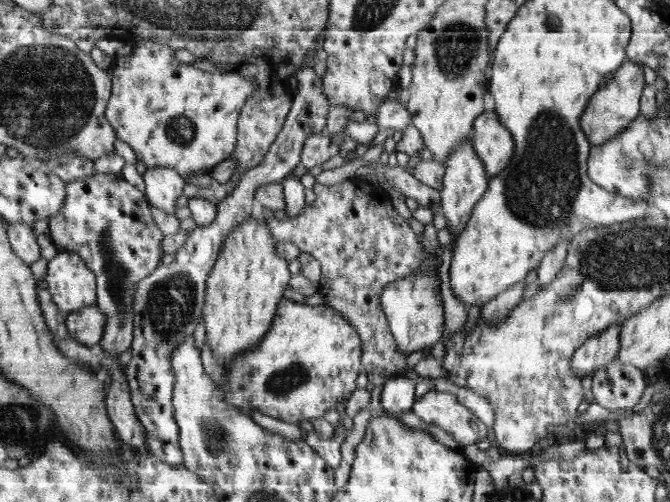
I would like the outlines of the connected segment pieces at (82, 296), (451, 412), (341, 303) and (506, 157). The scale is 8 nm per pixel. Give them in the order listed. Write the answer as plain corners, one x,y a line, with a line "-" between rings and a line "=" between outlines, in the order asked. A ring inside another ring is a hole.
59,252
59,256
49,262
47,284
55,304
67,316
99,302
97,276
79,254
=
443,392
425,394
419,402
415,402
413,414
427,424
439,426
461,448
465,448
469,444
477,444
477,440
489,436
487,428
481,424
481,420
477,420
451,394
443,394
=
351,180
335,186
315,184
313,192
317,200
299,216
289,216
287,220
269,220
269,228
279,242
295,242
299,250
313,254
319,264
323,266
323,280
319,284
319,294
325,298
329,306
339,310
351,326
359,330
359,338
363,340
363,366
367,370
367,378
371,388
383,388
389,380
403,374
407,368
407,352
399,350
399,344
393,336
391,322
387,318
383,304
383,292
391,282
399,282
411,276
419,262
425,258
425,250
421,248
421,236
411,230
411,224
397,212
389,192
385,186
369,186
369,184
355,184
=
481,112
473,122
473,148
485,164
487,178
501,174
515,156
515,140
511,132
501,124
499,114

